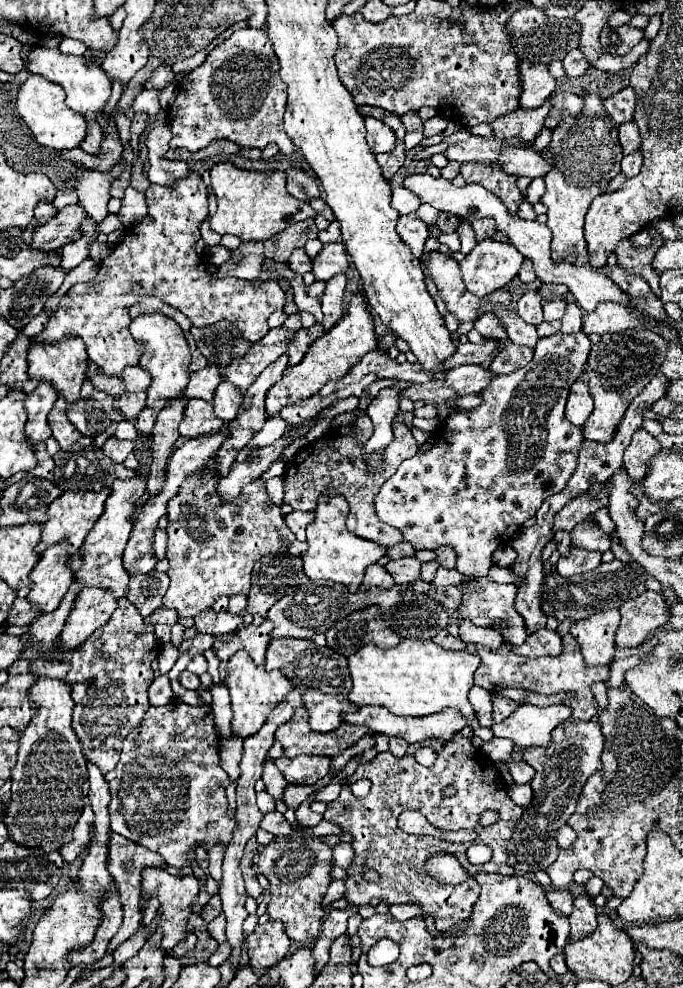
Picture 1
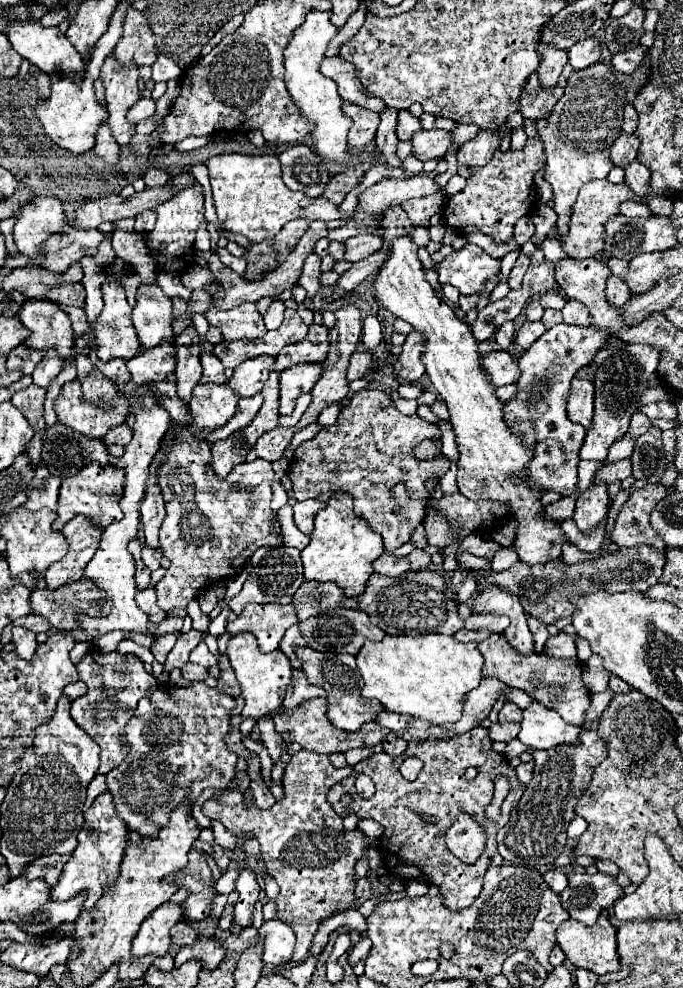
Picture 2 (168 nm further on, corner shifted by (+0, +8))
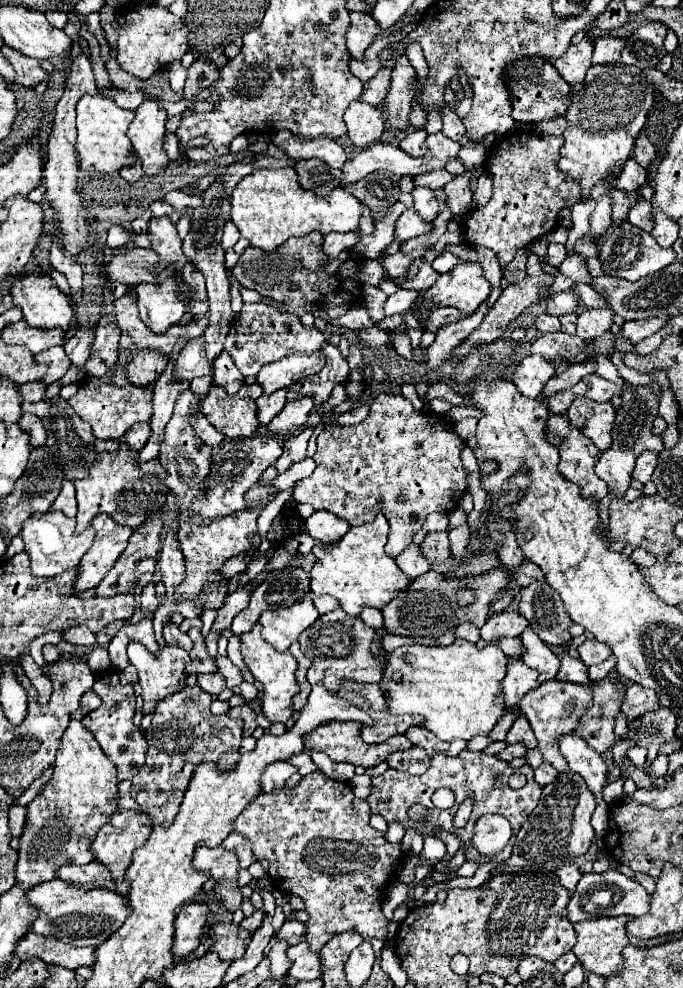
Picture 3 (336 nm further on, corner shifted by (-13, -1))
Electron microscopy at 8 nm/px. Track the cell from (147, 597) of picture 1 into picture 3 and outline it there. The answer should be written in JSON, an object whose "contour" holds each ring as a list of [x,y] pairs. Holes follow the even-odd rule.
{"contour":[[[166,623],[166,627],[164,627],[164,639],[166,639],[168,645],[176,645],[176,647],[182,647],[186,651],[192,649],[192,639],[186,633],[182,633],[178,629],[178,625],[174,625],[174,623]]]}

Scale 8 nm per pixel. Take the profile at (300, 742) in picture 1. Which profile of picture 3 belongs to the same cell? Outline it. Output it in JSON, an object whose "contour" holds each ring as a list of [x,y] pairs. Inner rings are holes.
{"contour":[[[334,721],[334,723],[326,723],[322,727],[316,727],[308,735],[304,735],[304,745],[308,751],[324,751],[336,763],[342,761],[342,763],[352,763],[352,765],[362,765],[362,767],[374,767],[374,765],[386,761],[386,757],[390,753],[412,747],[412,743],[404,735],[394,735],[386,743],[380,743],[380,745],[368,745],[360,739],[360,731],[362,731],[362,725],[356,721],[338,721],[338,723]]]}

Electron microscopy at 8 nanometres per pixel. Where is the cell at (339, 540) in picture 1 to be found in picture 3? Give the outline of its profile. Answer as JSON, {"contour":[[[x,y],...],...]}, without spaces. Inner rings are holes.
{"contour":[[[376,515],[372,523],[350,527],[340,543],[328,547],[318,545],[314,549],[318,561],[310,573],[310,591],[314,595],[332,595],[348,615],[360,615],[364,607],[382,609],[398,591],[406,591],[412,579],[408,579],[408,575],[404,575],[396,561],[384,551],[388,529],[390,525],[386,517]]]}

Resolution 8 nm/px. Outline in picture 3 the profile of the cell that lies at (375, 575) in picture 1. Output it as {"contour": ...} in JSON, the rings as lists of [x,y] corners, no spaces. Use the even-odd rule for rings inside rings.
{"contour":[[[410,543],[410,545],[396,557],[396,563],[398,563],[398,567],[400,567],[410,579],[416,579],[416,577],[424,575],[426,571],[430,571],[430,565],[428,565],[426,557],[422,555],[420,545],[416,545],[416,543]]]}

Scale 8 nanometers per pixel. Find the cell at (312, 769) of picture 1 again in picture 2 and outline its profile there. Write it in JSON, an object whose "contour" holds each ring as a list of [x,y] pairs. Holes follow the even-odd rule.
{"contour":[[[299,750],[291,756],[291,760],[285,766],[285,776],[283,776],[285,798],[281,802],[277,802],[273,808],[259,810],[257,806],[247,806],[247,804],[239,804],[235,808],[229,808],[229,806],[217,804],[215,800],[203,804],[203,814],[209,816],[211,820],[221,820],[221,824],[227,830],[231,830],[235,836],[239,836],[243,832],[249,832],[253,838],[259,840],[261,856],[263,856],[265,866],[267,866],[267,874],[271,874],[275,878],[275,882],[279,884],[279,888],[281,888],[279,896],[275,898],[277,918],[287,922],[293,928],[293,932],[297,934],[295,952],[293,952],[295,962],[303,962],[303,958],[307,956],[307,952],[313,944],[313,936],[315,936],[315,932],[317,932],[317,928],[323,920],[327,920],[329,916],[333,916],[337,912],[343,912],[343,910],[355,906],[353,866],[363,856],[363,852],[367,850],[367,842],[365,842],[363,832],[359,832],[359,830],[345,832],[341,816],[327,802],[329,786],[333,786],[339,780],[351,776],[353,772],[355,770],[351,766],[345,766],[344,768],[331,766],[331,762],[325,754]]]}

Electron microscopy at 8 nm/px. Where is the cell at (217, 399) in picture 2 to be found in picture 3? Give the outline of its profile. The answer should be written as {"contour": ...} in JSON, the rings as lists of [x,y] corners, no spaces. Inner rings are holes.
{"contour":[[[258,383],[242,385],[236,395],[228,395],[214,385],[202,401],[202,413],[228,439],[246,439],[260,429],[256,415],[256,399],[260,395],[262,387]]]}

